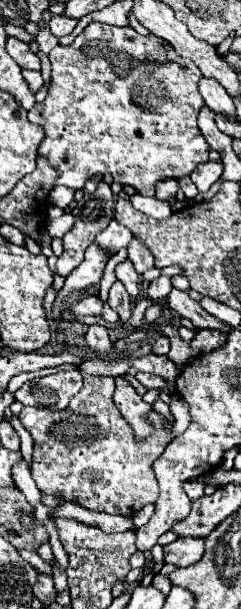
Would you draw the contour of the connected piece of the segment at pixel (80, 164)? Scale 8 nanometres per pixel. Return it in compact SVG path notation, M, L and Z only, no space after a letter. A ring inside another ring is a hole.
M92 21L70 45L58 45L48 57L52 63L48 97L28 111L28 119L46 131L46 139L38 151L56 167L60 175L56 185L82 189L92 175L110 173L114 181L132 185L140 195L152 197L158 181L184 177L198 163L208 161L208 143L196 125L196 111L204 107L198 91L202 73L196 63L176 55L162 39L154 35L144 37L132 27L112 27ZM158 45L166 47L164 57L154 53Z

